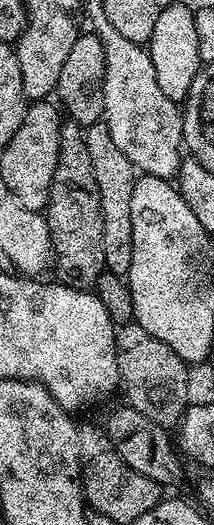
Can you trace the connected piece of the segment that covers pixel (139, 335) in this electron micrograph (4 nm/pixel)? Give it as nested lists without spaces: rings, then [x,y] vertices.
[[[134,321],[124,323],[115,333],[115,352],[122,386],[127,386],[129,406],[148,420],[151,425],[174,428],[183,417],[189,403],[171,403],[171,399],[189,399],[191,383],[187,380],[189,365],[165,341],[157,341],[153,333],[141,329]]]

